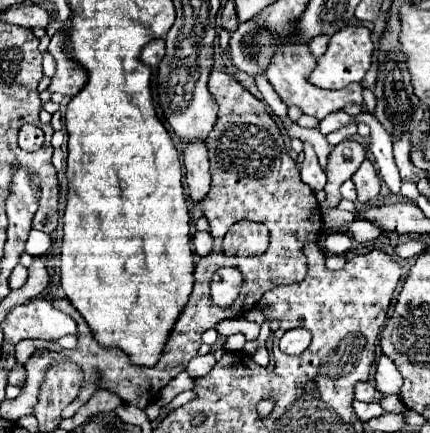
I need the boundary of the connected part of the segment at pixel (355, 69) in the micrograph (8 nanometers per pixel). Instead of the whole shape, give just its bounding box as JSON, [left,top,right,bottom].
[309,27,375,89]

